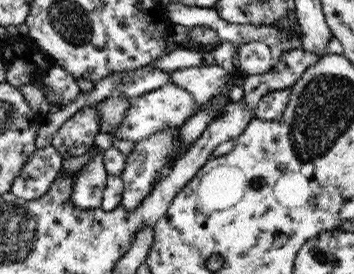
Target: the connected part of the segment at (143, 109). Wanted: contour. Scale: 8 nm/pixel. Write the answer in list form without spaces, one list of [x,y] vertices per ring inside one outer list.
[[[173,83],[163,84],[159,88],[151,89],[151,92],[143,93],[138,97],[129,99],[129,107],[123,113],[121,123],[113,129],[113,133],[97,134],[93,138],[95,144],[101,151],[105,151],[123,139],[138,142],[143,138],[155,134],[157,131],[169,129],[169,127],[181,126],[195,111],[195,100],[186,90],[175,86]]]

